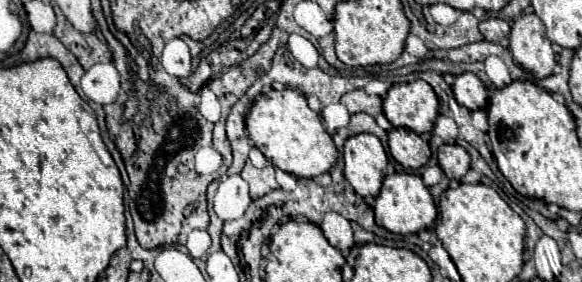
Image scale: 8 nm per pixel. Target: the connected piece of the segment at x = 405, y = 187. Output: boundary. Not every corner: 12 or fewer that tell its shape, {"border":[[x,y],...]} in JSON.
{"border":[[390,174],[374,204],[376,224],[416,234],[436,220],[416,174]]}

